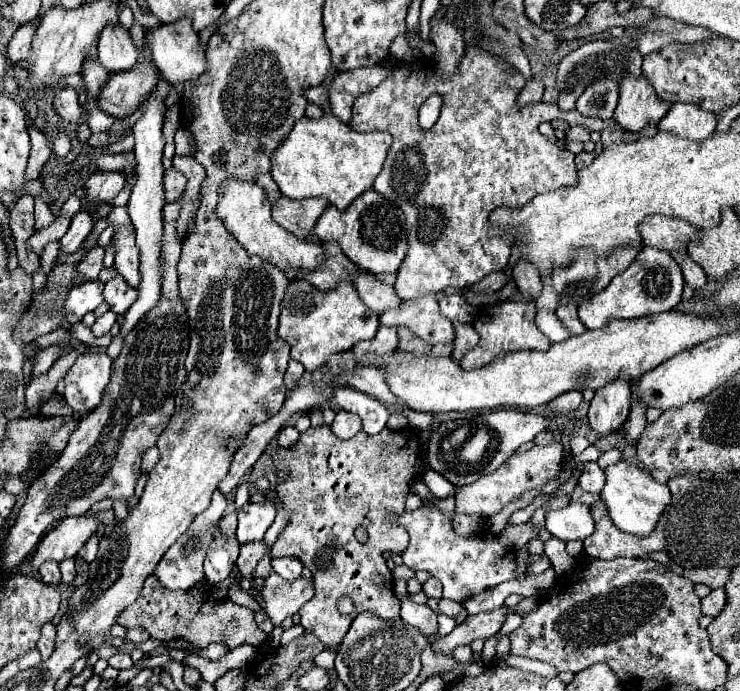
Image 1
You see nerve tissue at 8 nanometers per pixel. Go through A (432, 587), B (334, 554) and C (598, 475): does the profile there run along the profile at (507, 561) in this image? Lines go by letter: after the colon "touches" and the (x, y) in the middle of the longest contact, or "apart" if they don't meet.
A: touches (440, 583)
B: touches (404, 529)
C: apart

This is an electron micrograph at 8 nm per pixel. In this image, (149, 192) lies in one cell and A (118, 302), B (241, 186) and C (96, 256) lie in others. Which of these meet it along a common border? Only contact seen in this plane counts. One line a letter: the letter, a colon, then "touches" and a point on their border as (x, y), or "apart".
A: touches (133, 303)
B: apart
C: apart

